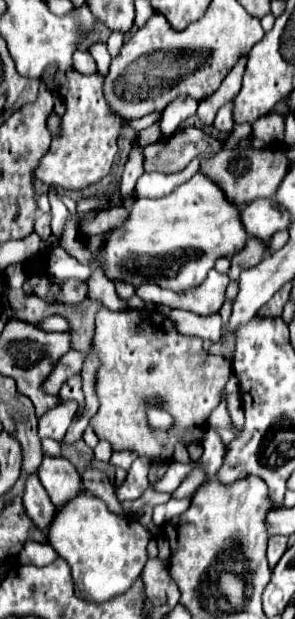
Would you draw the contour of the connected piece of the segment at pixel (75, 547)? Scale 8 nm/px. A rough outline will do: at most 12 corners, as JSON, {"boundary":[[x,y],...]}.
{"boundary":[[79,491],[47,537],[75,595],[125,593],[149,559],[149,531]]}

